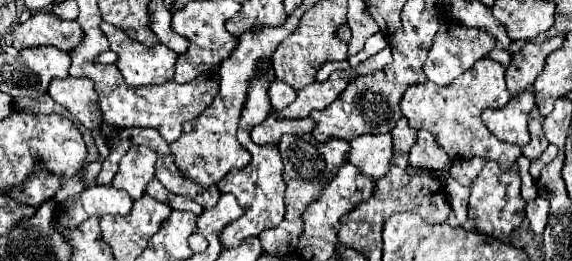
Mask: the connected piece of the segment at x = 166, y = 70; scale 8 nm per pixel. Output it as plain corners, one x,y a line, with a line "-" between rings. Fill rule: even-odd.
102,22
102,32
106,34
110,48
118,52
118,70
122,72
128,86
148,86
148,84
164,84
174,76
174,64
178,54
174,54
168,46
144,46
132,38
128,38
116,26

